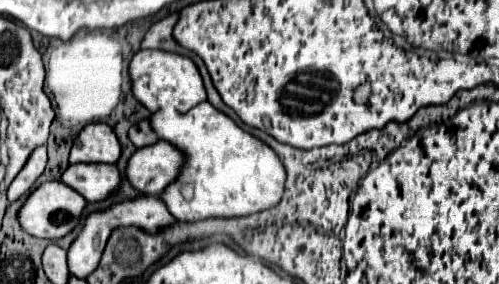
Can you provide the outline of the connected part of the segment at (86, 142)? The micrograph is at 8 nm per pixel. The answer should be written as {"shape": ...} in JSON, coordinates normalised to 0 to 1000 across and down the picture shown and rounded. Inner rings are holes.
{"shape":[[[176,437],[160,479],[152,486],[140,577],[152,570],[204,570],[204,577],[232,577],[244,542],[240,500],[216,437]]]}

